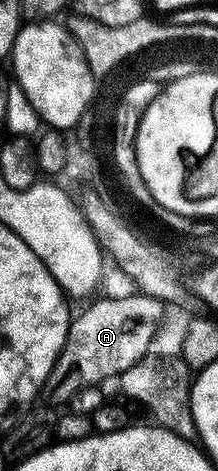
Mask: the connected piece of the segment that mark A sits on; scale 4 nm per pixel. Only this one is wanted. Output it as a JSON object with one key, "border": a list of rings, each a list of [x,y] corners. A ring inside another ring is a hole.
{"border":[[[137,292],[128,298],[98,298],[84,312],[77,313],[71,319],[64,348],[42,385],[43,400],[54,406],[67,405],[80,387],[99,385],[112,377],[115,379],[148,354],[156,331],[156,324],[148,316],[148,305],[149,298]]]}

